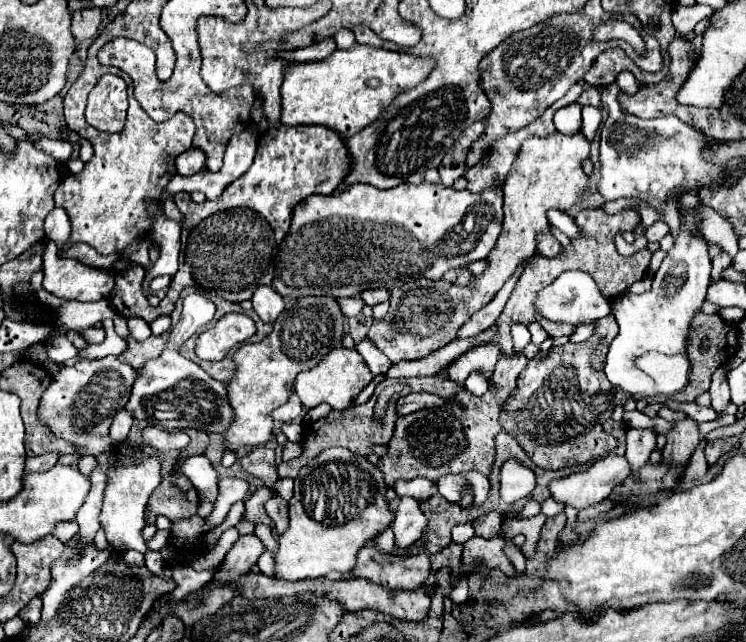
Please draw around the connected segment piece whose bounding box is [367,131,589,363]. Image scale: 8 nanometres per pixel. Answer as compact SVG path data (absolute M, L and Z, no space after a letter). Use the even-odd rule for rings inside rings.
M555 131L549 137L529 137L521 143L517 159L505 179L503 185L503 193L505 193L505 219L503 219L503 231L497 239L497 245L493 247L493 251L487 255L487 269L477 275L473 279L473 283L469 283L469 287L439 279L439 281L429 281L429 279L413 279L401 287L393 287L389 289L389 303L391 309L387 311L387 315L383 319L373 319L373 325L367 333L367 339L375 343L375 347L385 353L389 357L391 363L399 363L399 361L415 361L415 359L423 359L429 353L445 347L449 341L453 341L457 337L457 331L463 323L467 323L471 319L473 313L477 313L481 307L485 307L495 295L497 291L503 287L503 283L513 275L515 267L523 261L533 257L535 251L535 237L539 231L549 231L549 221L547 221L547 211L551 207L555 209L571 209L579 197L583 195L585 187L587 187L587 175L581 169L581 161L589 157L589 141L585 139L585 135L579 131L575 135L563 135L559 131Z

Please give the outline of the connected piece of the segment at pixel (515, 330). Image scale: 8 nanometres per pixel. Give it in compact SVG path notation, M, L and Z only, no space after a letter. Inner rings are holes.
M513 323L513 325L511 325L511 335L513 335L515 351L523 351L523 349L527 347L527 343L531 343L529 329L527 329L527 325L523 325L523 323Z

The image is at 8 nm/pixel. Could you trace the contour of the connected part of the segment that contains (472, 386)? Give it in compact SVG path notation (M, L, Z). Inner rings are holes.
M475 371L475 373L471 373L469 379L465 381L465 387L467 387L471 393L475 393L475 395L483 395L483 393L487 391L487 387L489 387L489 379Z

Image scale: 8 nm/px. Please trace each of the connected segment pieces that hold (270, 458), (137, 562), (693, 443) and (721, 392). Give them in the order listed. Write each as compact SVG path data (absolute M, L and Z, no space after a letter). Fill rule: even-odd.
M257 447L249 451L245 457L239 459L239 465L243 471L261 479L267 487L273 487L273 483L279 479L275 465L275 451L269 447Z
M127 550L123 555L122 560L129 566L145 566L144 555L136 550Z
M691 417L683 421L673 421L673 427L667 431L665 437L667 445L663 449L663 461L673 465L685 465L701 441L699 423Z
M721 365L713 371L711 377L711 387L709 387L709 395L711 395L711 405L715 411L723 411L727 407L729 399L729 387L727 387L727 369L729 365Z

